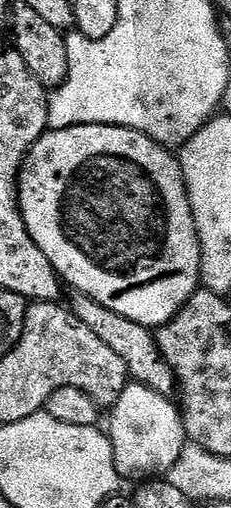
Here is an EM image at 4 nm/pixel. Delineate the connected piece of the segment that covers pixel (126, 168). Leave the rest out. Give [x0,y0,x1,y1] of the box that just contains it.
[17,125,201,331]

